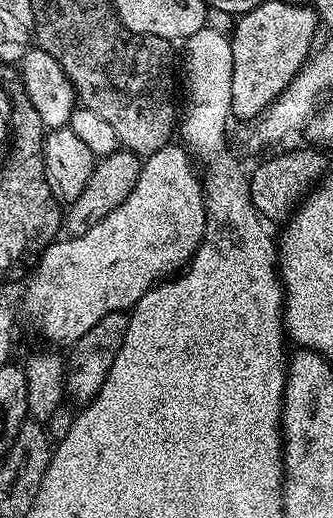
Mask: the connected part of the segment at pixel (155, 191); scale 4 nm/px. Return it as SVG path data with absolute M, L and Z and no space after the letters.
M170 145L142 162L135 189L95 229L55 241L41 255L28 280L25 307L37 327L53 343L72 345L107 313L128 312L163 277L180 272L193 258L205 238L205 189L200 174L193 172L194 160L184 146Z

